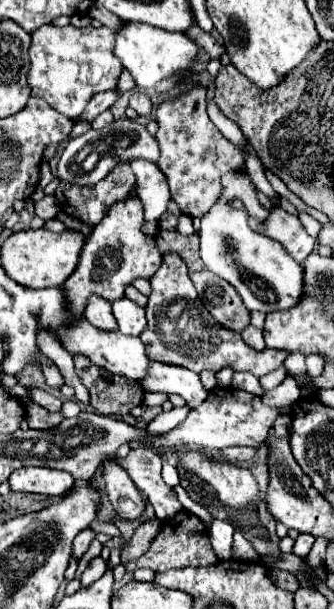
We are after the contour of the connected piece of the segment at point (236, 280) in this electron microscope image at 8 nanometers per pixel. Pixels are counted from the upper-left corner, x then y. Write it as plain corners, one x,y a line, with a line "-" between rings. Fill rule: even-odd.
238,169
238,173
226,173
222,177
222,197
212,205
210,213
202,217
202,227
198,231
200,237
200,257
214,275
228,281
238,295
242,297
248,311
272,313
278,309
294,307
302,297
302,265
296,263
278,241
254,231
248,219
264,221
270,215
258,201
258,189
250,181
250,173
246,169
-
240,199
242,209
234,207
232,201

